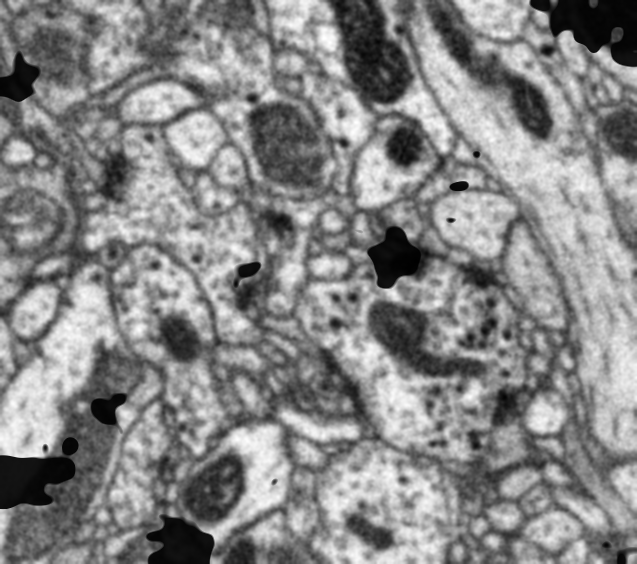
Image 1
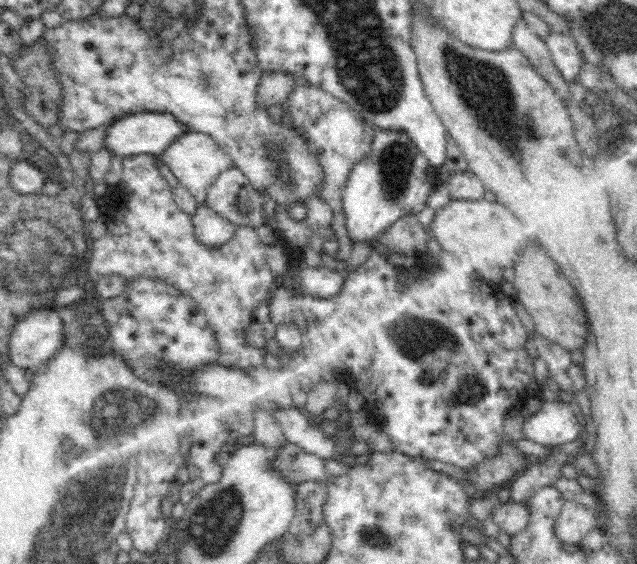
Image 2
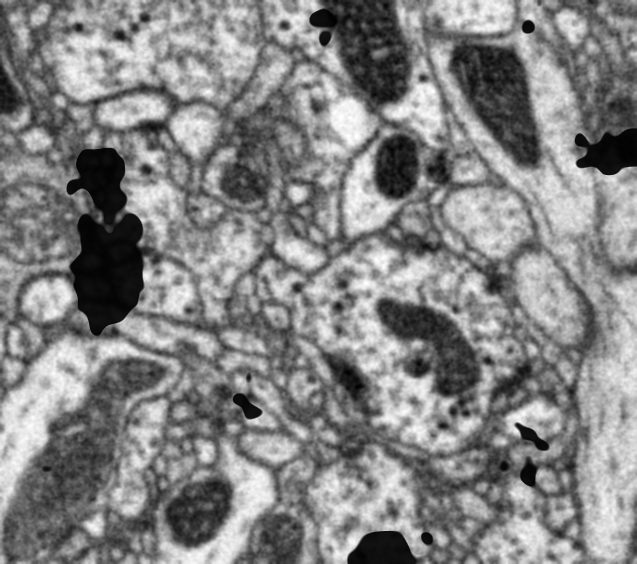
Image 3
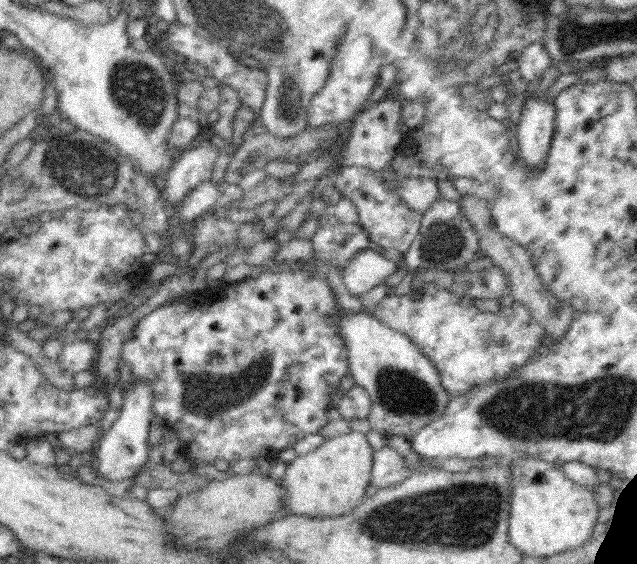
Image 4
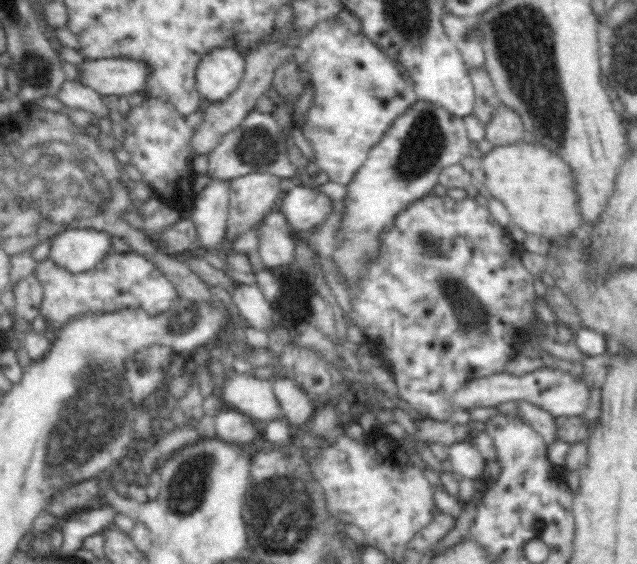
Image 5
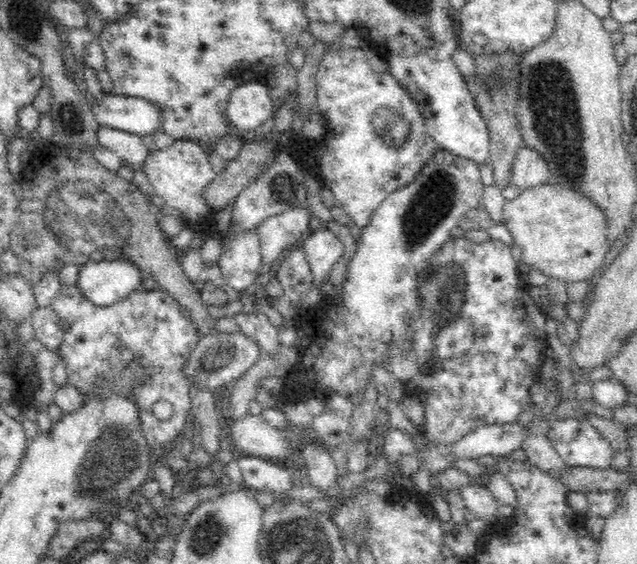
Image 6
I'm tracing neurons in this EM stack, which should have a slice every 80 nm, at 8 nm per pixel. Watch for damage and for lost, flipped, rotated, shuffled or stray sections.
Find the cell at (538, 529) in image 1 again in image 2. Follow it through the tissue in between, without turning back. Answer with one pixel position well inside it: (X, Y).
(576, 522)

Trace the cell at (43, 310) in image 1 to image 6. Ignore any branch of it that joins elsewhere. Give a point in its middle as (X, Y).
(105, 282)

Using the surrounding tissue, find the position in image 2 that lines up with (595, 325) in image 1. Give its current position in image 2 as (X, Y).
(604, 336)

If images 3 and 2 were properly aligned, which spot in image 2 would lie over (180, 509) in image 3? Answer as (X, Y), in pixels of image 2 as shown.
(189, 532)

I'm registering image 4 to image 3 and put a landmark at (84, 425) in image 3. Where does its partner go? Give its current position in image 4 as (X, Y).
(258, 21)

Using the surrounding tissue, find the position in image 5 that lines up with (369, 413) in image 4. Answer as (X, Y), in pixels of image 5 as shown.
(455, 164)

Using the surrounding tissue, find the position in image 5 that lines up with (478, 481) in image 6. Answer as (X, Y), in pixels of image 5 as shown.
(456, 435)

